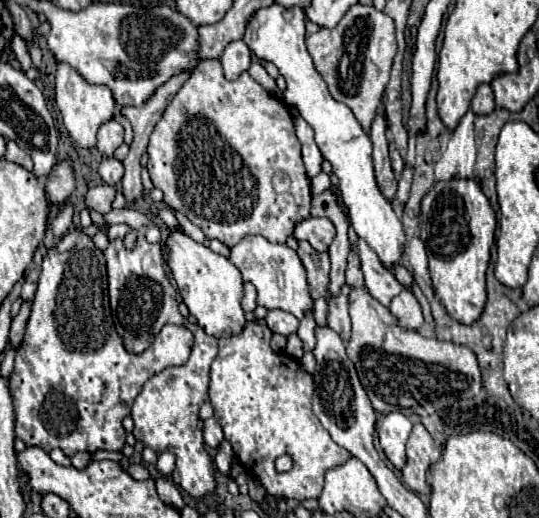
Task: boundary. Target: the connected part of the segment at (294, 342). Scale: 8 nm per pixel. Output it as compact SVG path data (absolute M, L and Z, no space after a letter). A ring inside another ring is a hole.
M291 334L287 338L287 354L291 358L295 358L295 360L301 360L301 356L303 356L303 344L301 344L301 340L299 340L297 334Z

